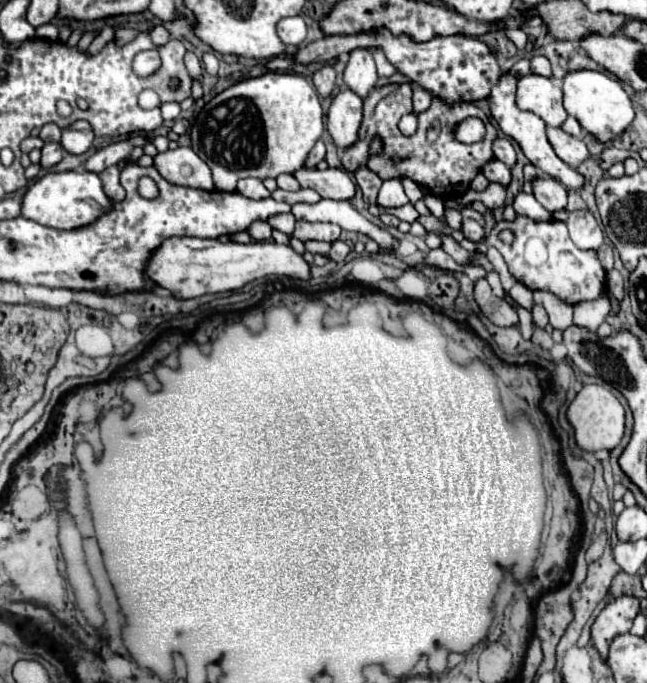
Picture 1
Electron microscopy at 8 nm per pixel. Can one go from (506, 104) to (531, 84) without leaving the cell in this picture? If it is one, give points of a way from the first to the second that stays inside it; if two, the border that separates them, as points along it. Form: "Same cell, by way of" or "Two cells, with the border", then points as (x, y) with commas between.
Two cells, with the border (517, 80), (516, 105), (524, 111), (531, 111), (538, 115), (538, 117), (541, 117), (547, 126)

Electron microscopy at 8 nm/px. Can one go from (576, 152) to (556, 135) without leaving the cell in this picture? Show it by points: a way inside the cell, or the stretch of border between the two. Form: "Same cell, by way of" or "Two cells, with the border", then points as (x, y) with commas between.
Same cell, by way of (564, 148)

